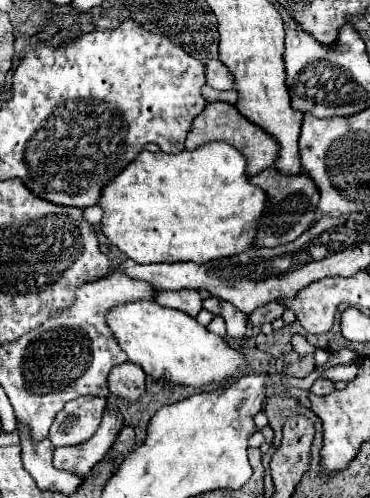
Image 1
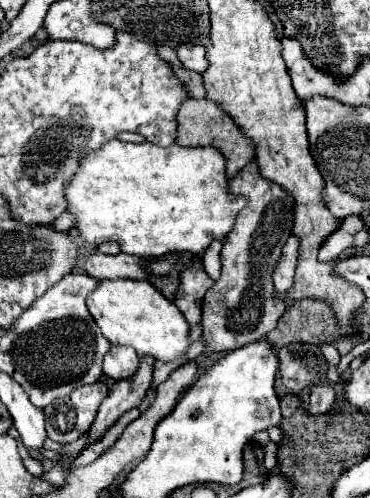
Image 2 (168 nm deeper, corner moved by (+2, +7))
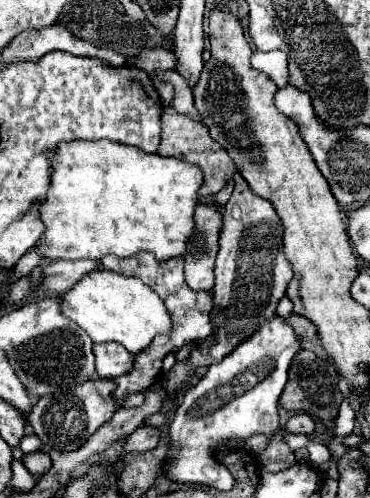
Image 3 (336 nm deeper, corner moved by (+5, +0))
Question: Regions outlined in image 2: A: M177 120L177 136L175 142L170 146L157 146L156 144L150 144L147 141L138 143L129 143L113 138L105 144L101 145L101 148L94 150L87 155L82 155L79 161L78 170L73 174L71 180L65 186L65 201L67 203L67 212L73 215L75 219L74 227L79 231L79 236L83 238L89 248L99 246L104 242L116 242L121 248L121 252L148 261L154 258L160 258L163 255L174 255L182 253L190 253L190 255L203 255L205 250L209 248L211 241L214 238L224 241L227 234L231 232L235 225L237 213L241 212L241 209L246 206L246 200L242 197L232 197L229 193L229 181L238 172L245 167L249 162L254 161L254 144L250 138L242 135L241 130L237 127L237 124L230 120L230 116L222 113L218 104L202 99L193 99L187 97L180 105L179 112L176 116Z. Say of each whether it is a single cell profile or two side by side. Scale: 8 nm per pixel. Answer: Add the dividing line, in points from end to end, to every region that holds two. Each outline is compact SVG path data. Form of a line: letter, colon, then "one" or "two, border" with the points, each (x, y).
A: two, border (173, 143), (183, 146), (209, 145), (214, 147), (223, 156), (224, 174), (229, 179)

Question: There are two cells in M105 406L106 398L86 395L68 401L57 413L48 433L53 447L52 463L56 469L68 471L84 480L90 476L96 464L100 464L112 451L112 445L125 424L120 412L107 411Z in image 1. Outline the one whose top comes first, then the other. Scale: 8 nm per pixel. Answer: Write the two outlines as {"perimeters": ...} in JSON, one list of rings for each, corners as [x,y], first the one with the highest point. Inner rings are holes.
{"perimeters":[[[[86,395],[68,401],[57,413],[48,433],[53,448],[91,439],[106,412],[106,398]]],[[[104,412],[101,424],[91,439],[76,445],[53,448],[54,467],[78,475],[83,480],[88,478],[96,464],[100,464],[108,452],[112,451],[112,445],[124,425],[120,412]]]]}

